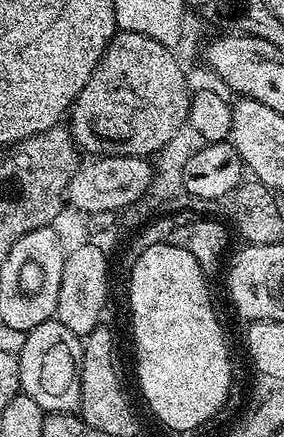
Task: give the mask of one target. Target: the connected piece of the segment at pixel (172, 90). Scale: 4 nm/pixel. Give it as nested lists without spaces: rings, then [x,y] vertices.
[[[125,30],[117,32],[98,60],[90,80],[86,80],[82,92],[78,92],[72,101],[70,129],[77,147],[88,156],[152,156],[163,149],[171,137],[186,125],[188,118],[190,89],[176,56],[173,50],[158,44],[158,40],[150,40],[150,36],[138,36],[138,32]]]

